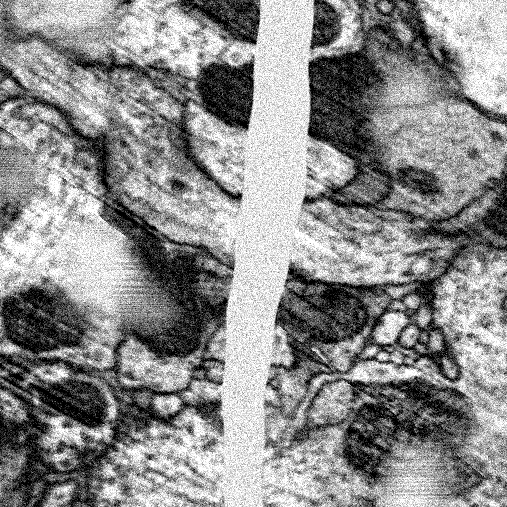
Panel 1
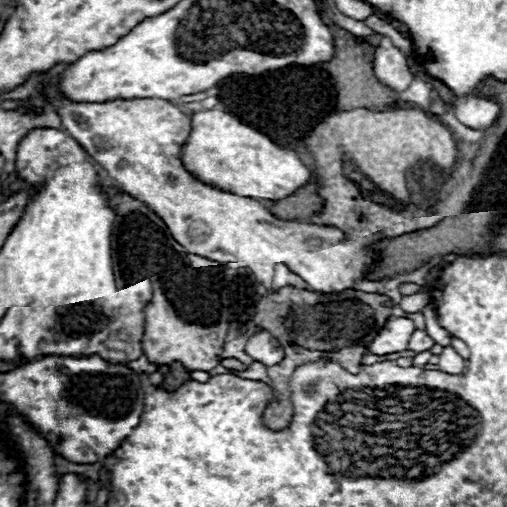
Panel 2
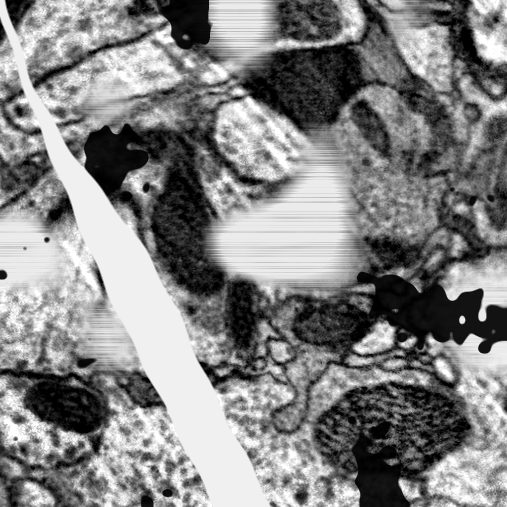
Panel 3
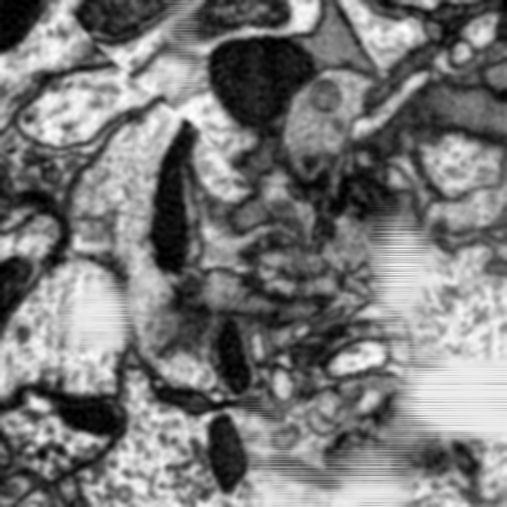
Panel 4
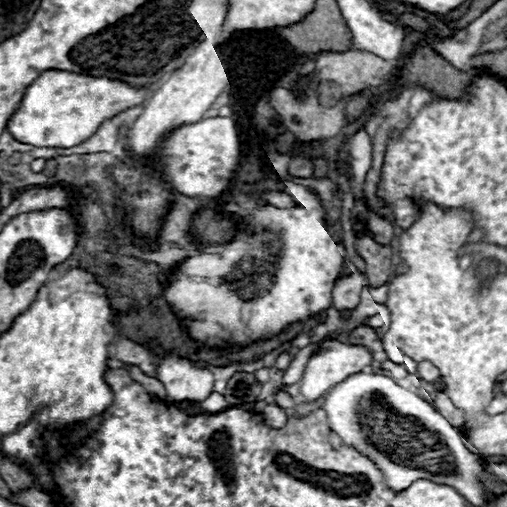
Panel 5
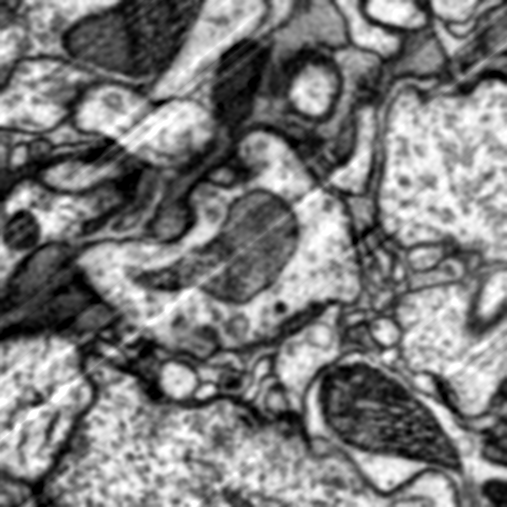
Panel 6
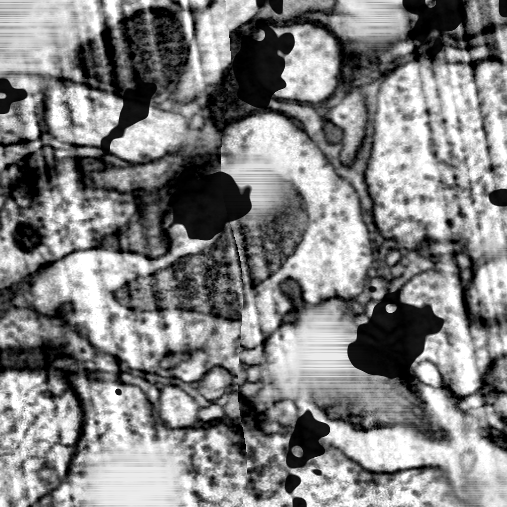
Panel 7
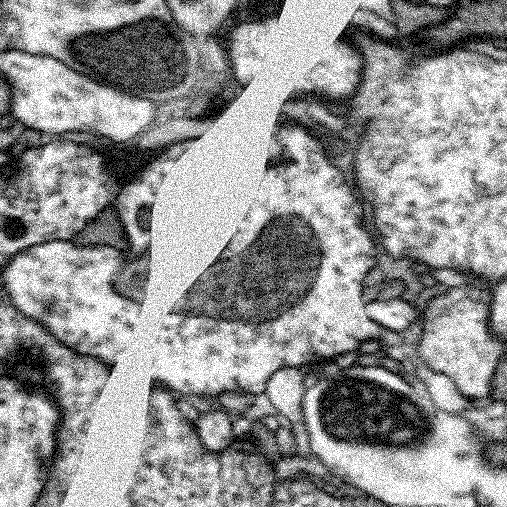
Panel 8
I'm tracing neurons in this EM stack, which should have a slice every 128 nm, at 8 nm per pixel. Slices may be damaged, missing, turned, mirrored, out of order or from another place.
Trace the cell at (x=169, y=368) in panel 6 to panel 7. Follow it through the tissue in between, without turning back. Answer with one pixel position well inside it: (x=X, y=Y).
(x=176, y=409)

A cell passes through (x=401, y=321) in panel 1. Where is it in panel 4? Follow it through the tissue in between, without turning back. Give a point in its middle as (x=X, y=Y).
(x=362, y=357)

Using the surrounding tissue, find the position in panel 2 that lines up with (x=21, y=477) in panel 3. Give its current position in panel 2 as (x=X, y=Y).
(x=42, y=472)

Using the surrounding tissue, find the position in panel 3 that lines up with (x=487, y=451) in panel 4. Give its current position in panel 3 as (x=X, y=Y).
(x=489, y=433)

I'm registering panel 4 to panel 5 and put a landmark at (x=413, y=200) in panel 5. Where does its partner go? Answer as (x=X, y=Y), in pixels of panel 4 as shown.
(x=410, y=201)

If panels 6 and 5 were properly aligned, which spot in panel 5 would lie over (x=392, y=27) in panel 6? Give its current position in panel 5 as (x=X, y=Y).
(x=382, y=14)

